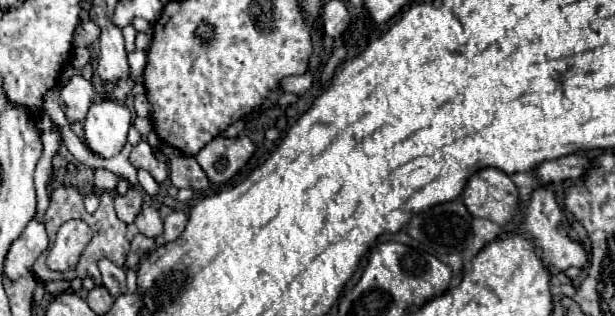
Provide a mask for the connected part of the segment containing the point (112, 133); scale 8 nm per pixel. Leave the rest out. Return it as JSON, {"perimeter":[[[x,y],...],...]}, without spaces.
{"perimeter":[[[105,90],[101,100],[89,106],[83,122],[89,148],[103,158],[117,156],[127,142],[131,122],[131,110],[123,102],[111,100],[111,90]]]}

